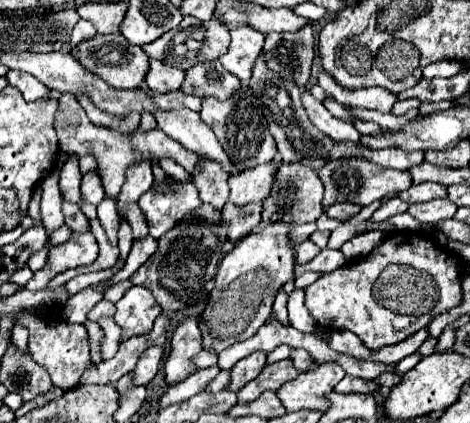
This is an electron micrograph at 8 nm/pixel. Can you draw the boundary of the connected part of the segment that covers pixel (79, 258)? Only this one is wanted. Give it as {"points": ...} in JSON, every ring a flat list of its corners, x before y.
{"points":[[73,232,71,238,49,250,47,254,47,264,33,274,33,278,27,282,27,290,41,290,43,282,49,282,57,274,69,270,69,268,79,268,95,262,97,258,97,240,93,234,77,234]]}

